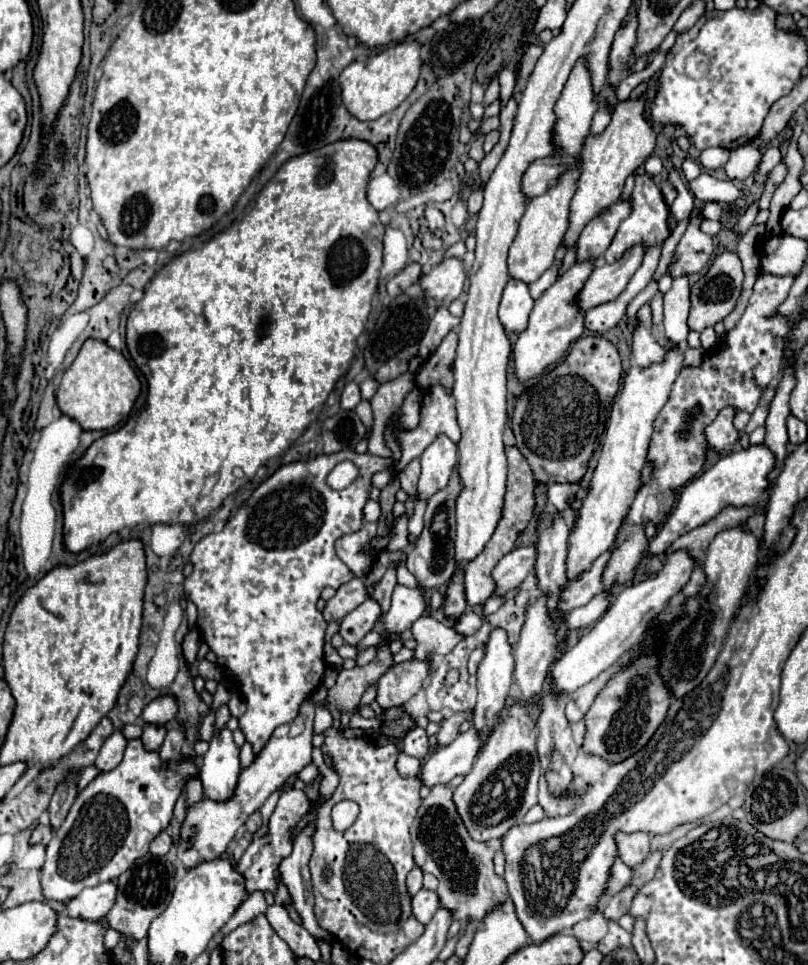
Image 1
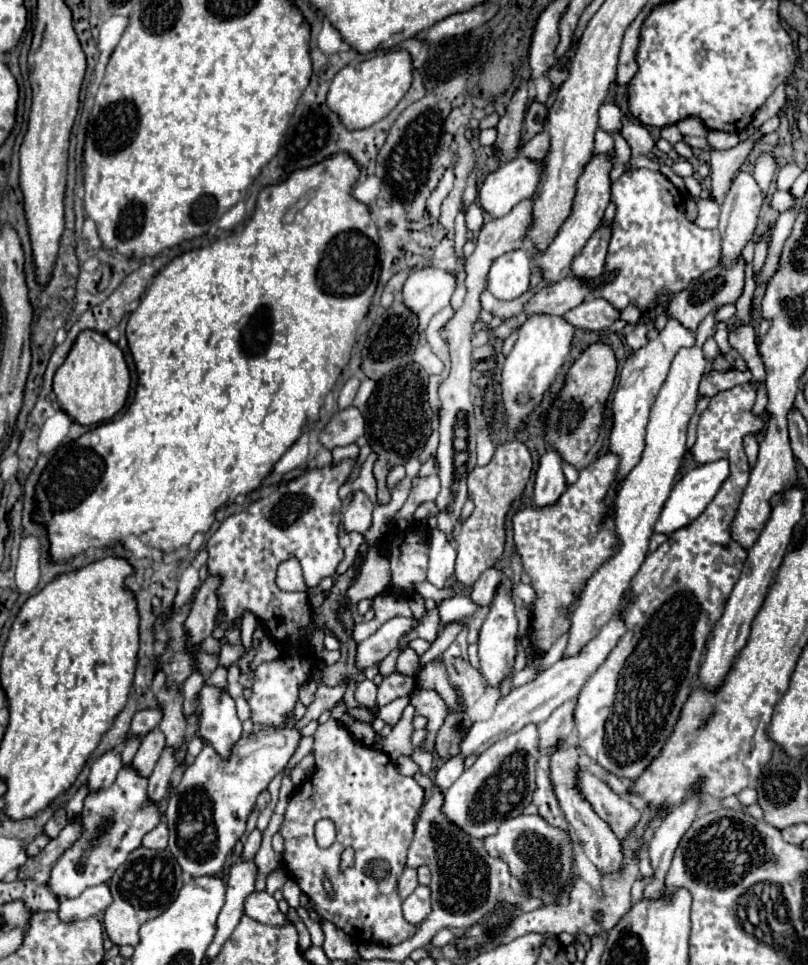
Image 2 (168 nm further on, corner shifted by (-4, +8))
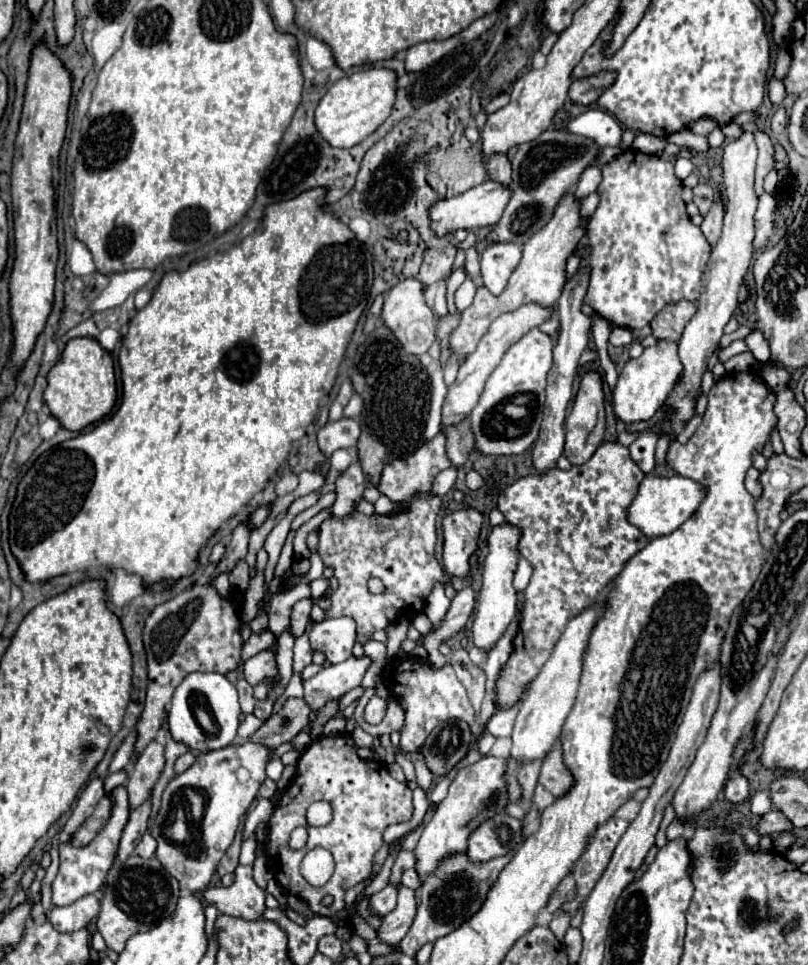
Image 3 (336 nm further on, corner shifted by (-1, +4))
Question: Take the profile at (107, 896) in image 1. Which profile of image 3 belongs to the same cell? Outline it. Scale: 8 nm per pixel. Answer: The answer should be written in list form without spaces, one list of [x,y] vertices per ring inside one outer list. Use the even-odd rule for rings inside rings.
[[[89,894],[69,906],[53,908],[49,912],[49,922],[59,932],[75,932],[75,930],[85,928],[89,920],[95,918],[97,914],[99,914],[99,898],[95,894]]]

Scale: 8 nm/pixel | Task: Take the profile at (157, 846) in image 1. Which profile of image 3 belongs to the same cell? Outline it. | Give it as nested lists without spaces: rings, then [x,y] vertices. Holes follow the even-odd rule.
[[[147,830],[143,834],[143,838],[141,838],[141,842],[137,844],[137,854],[141,856],[141,858],[153,858],[155,856],[155,850],[157,850],[157,840],[153,840],[153,836],[151,836],[151,832]]]

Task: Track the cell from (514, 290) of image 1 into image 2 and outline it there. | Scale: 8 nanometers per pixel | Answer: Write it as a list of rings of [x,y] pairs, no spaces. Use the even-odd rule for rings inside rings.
[[[522,248],[496,258],[488,272],[488,290],[498,300],[522,296],[530,286],[530,254]]]

